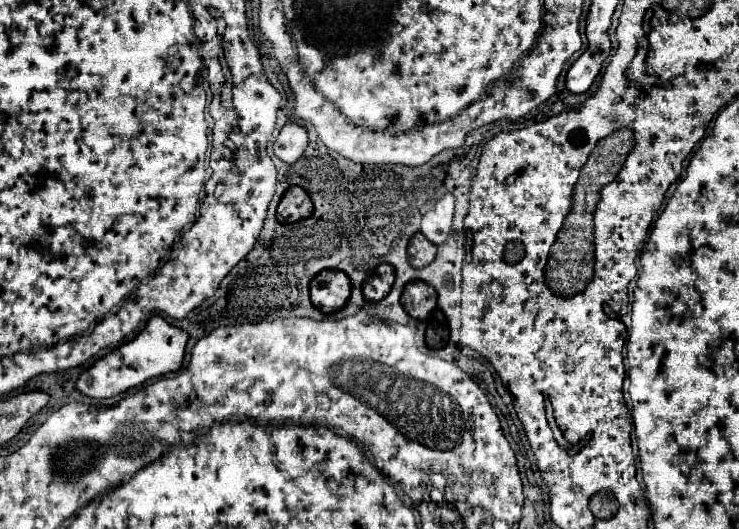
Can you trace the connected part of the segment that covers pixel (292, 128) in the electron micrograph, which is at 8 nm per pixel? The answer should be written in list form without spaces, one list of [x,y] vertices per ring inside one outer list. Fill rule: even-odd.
[[[286,123],[282,127],[276,143],[274,143],[274,153],[284,163],[292,165],[302,157],[306,147],[308,147],[306,129],[302,125],[298,125],[298,123]]]

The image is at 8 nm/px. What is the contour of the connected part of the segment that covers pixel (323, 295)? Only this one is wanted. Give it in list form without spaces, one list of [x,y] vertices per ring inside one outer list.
[[[320,271],[310,283],[310,299],[326,315],[340,311],[350,299],[350,279],[342,271]]]

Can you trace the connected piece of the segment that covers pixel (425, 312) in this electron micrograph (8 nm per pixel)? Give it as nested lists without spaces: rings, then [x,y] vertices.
[[[412,281],[402,291],[402,305],[414,319],[426,319],[436,307],[436,291],[424,281]]]

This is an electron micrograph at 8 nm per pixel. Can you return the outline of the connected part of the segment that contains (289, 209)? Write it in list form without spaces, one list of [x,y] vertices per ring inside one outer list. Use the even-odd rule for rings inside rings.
[[[290,187],[284,195],[282,201],[278,203],[278,221],[282,223],[294,223],[298,219],[310,217],[314,211],[312,199],[302,187]]]

